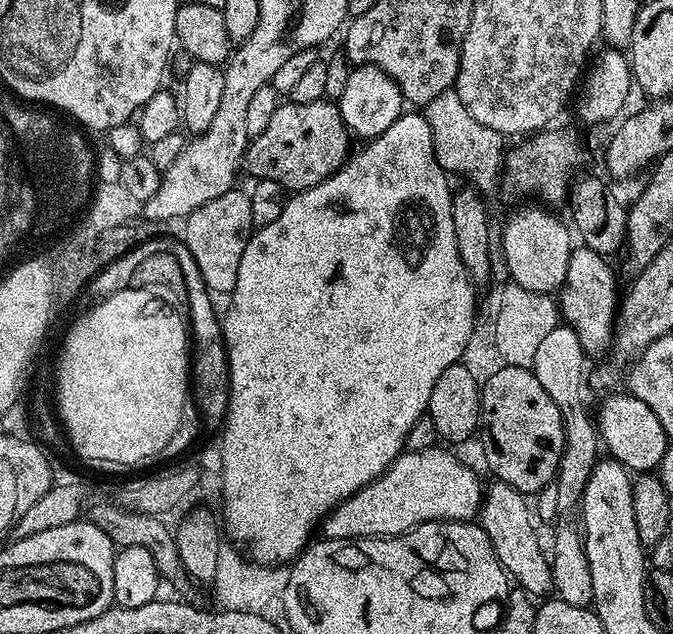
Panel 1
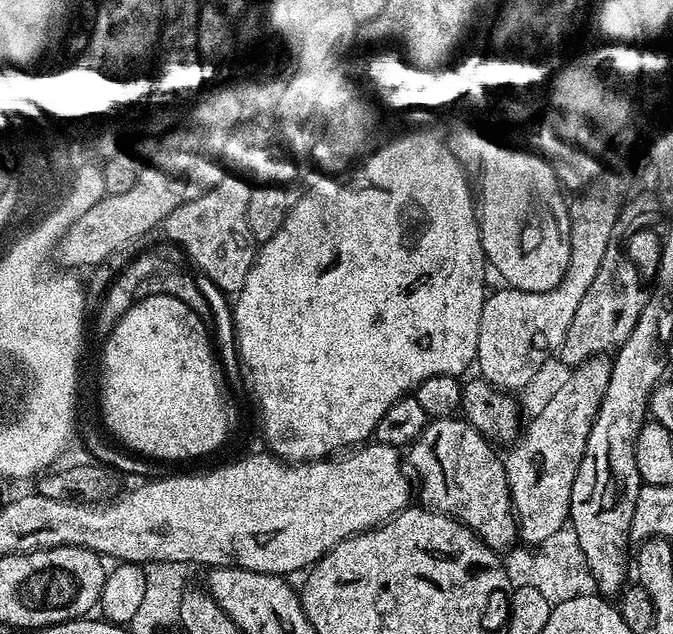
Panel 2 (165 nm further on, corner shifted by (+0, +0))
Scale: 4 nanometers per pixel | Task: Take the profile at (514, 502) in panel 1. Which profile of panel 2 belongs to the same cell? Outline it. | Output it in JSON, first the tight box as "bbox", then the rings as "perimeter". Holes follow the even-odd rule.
{"bbox":[406,418,518,550],"perimeter":[[[436,418],[407,449],[406,464],[418,485],[418,500],[420,496],[423,507],[460,520],[489,548],[508,550],[518,540],[516,511],[512,508],[504,461],[492,444],[464,418]]]}

